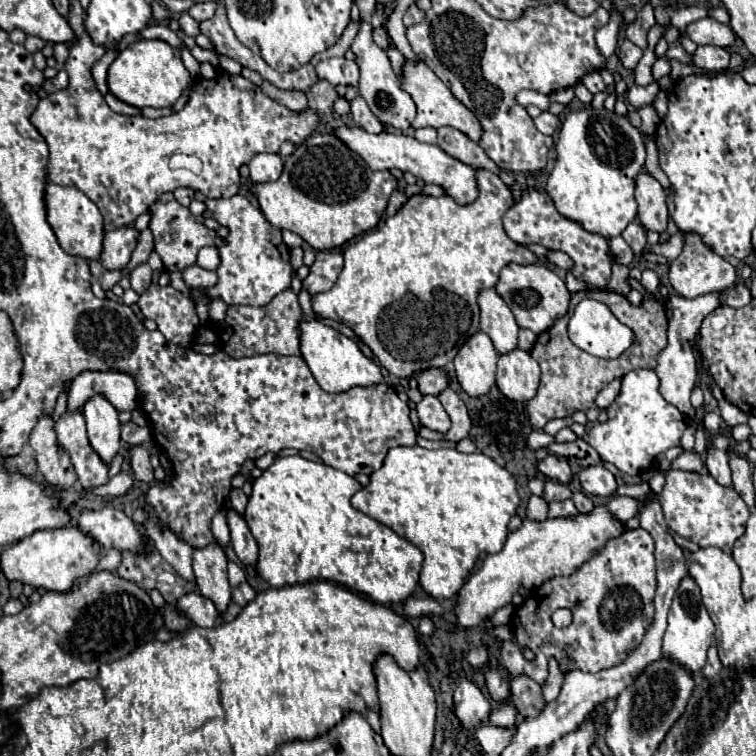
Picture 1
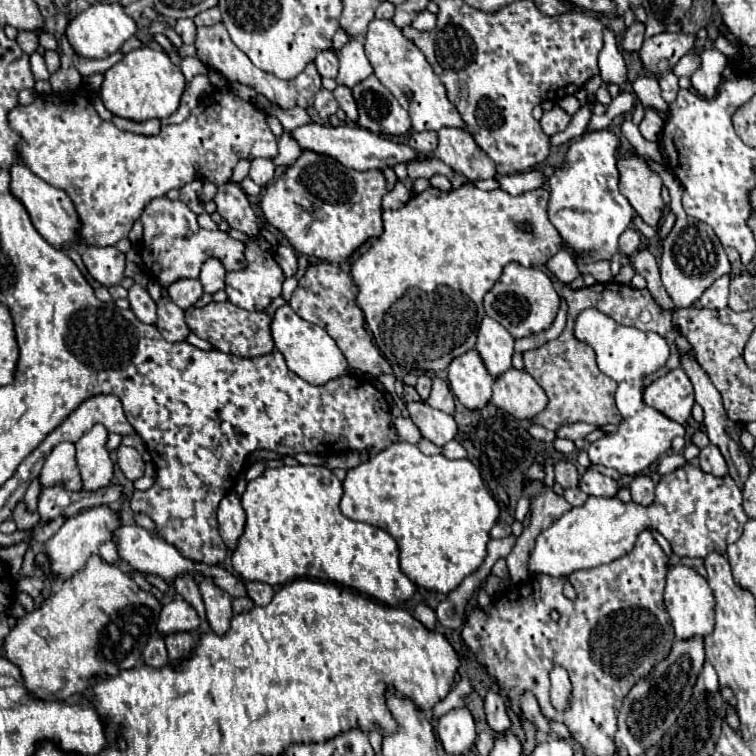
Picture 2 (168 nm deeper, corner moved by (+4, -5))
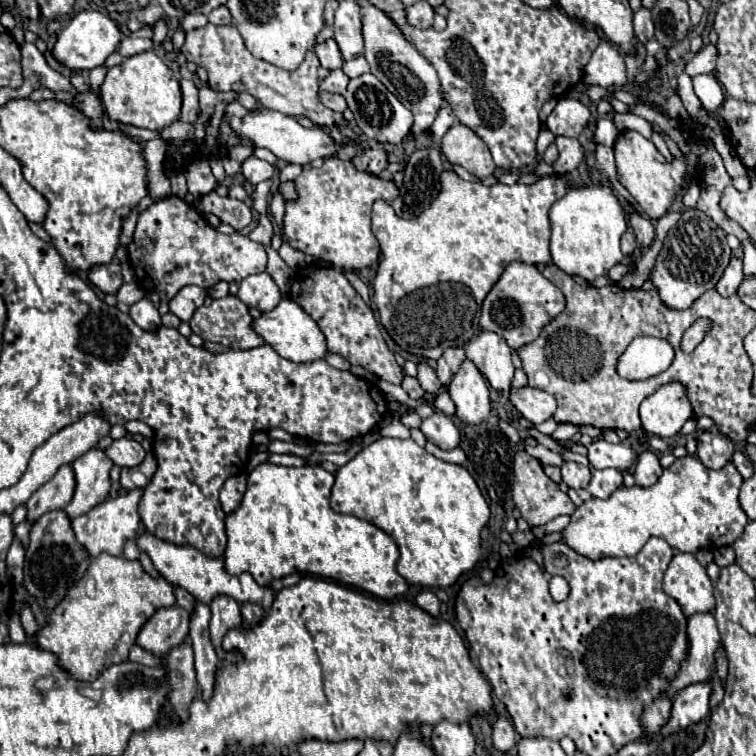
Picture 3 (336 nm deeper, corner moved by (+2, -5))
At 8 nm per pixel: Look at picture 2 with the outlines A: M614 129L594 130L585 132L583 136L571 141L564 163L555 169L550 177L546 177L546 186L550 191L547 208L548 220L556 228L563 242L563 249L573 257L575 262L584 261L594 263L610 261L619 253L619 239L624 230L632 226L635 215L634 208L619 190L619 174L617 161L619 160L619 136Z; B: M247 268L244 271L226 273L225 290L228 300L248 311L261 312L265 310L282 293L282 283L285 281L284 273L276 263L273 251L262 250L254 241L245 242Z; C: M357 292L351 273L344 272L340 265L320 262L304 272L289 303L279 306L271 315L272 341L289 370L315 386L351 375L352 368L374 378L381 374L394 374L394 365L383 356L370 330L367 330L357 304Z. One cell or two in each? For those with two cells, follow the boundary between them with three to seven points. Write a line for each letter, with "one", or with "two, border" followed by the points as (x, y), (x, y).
A: one
B: one
C: two, border (289, 303), (289, 306), (300, 317), (319, 325), (334, 340), (351, 368)

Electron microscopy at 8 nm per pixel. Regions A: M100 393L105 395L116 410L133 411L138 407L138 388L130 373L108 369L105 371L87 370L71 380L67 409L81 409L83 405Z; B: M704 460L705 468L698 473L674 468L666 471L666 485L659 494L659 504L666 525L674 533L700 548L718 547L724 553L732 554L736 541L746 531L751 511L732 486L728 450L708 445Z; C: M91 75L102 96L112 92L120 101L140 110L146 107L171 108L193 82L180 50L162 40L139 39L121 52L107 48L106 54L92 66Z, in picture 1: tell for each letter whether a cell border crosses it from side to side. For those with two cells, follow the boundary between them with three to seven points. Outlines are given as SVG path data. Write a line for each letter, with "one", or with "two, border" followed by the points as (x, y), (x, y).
A: one
B: two, border (704, 469), (720, 484), (731, 486)
C: two, border (118, 52), (106, 71), (106, 84), (109, 91)

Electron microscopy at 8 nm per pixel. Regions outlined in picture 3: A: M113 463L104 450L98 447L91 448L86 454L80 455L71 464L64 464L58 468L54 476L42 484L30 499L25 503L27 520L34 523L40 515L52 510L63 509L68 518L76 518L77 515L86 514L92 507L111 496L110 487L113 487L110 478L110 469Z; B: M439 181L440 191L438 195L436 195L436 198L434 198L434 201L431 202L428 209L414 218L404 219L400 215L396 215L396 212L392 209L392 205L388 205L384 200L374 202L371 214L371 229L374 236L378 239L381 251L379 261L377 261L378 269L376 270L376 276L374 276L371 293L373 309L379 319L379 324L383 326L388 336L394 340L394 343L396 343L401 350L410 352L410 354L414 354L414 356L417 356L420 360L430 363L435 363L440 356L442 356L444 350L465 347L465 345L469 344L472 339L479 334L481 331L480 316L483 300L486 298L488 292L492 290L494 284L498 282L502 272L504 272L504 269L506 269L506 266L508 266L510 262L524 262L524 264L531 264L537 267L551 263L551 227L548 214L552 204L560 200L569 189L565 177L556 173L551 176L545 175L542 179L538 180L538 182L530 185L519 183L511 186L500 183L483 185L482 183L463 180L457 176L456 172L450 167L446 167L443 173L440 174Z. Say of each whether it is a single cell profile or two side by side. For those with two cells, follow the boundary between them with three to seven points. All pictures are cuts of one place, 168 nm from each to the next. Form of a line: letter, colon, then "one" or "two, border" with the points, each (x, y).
A: two, border (71, 464), (75, 476), (75, 489), (71, 500), (63, 509)
B: one

